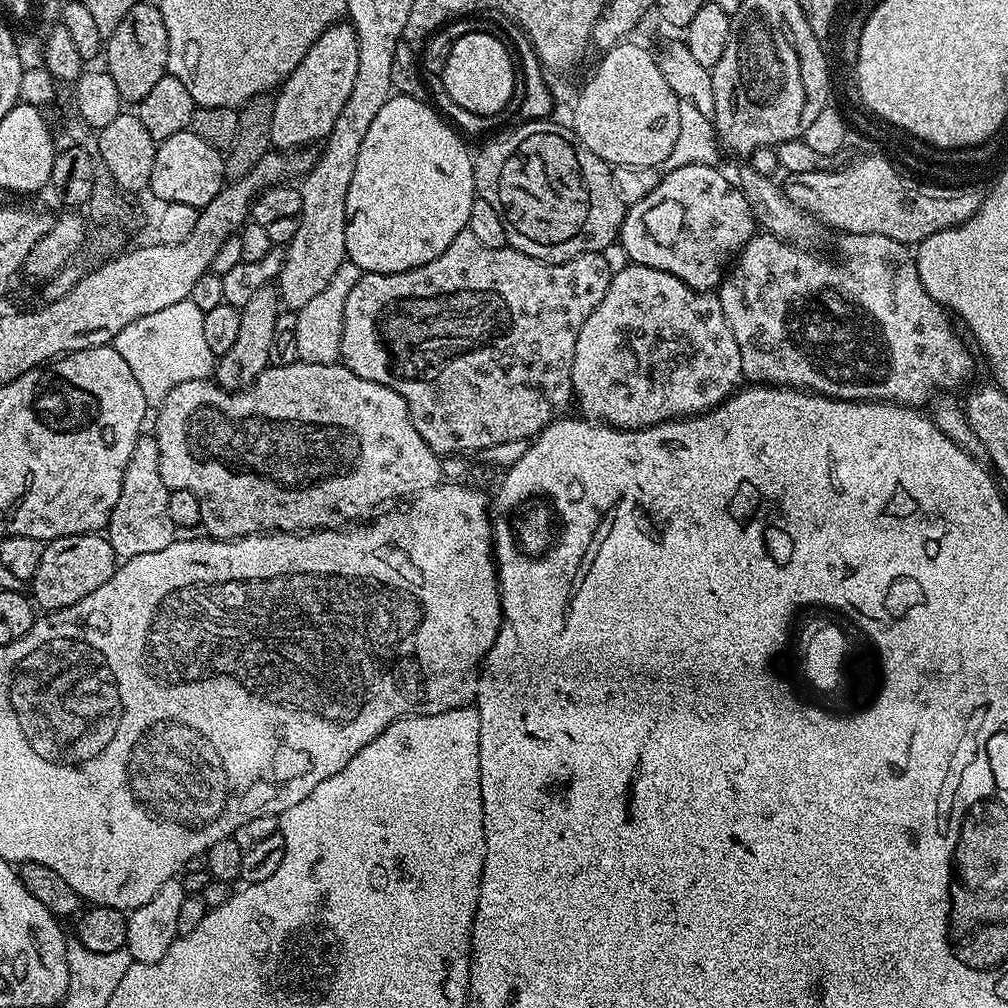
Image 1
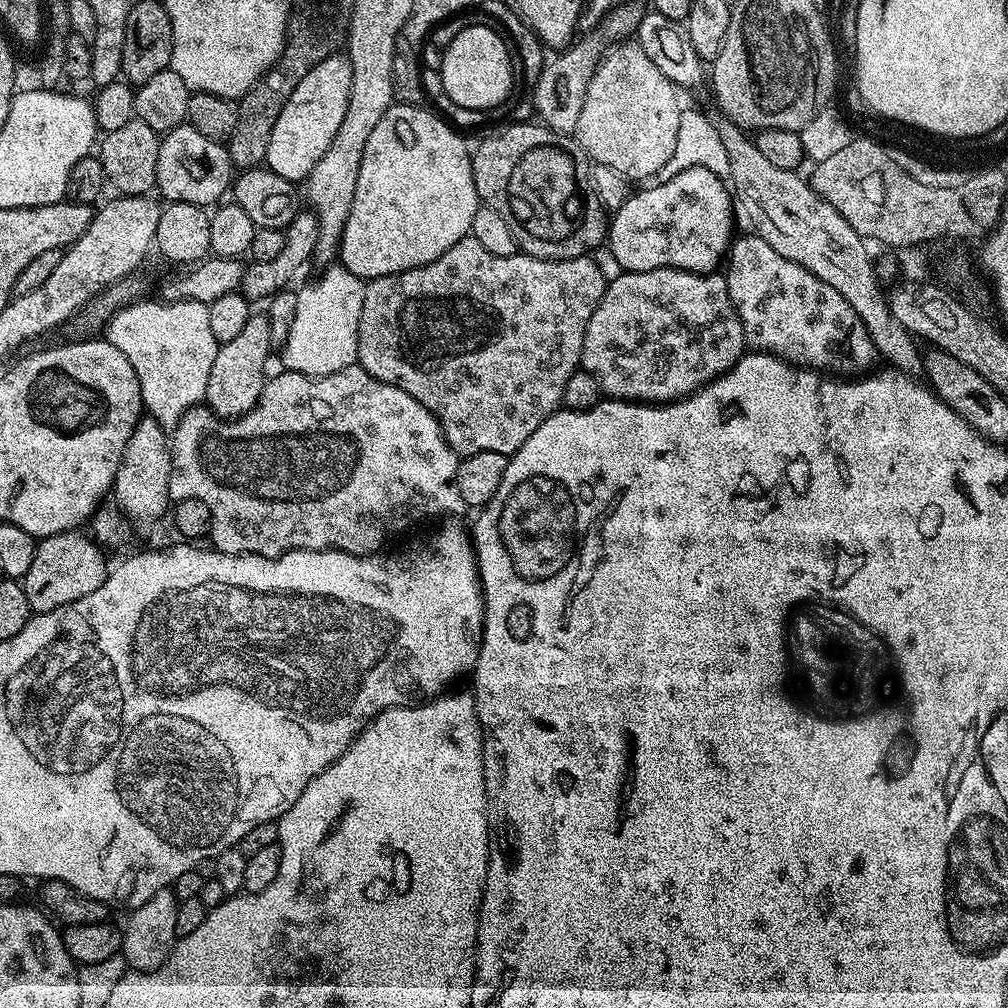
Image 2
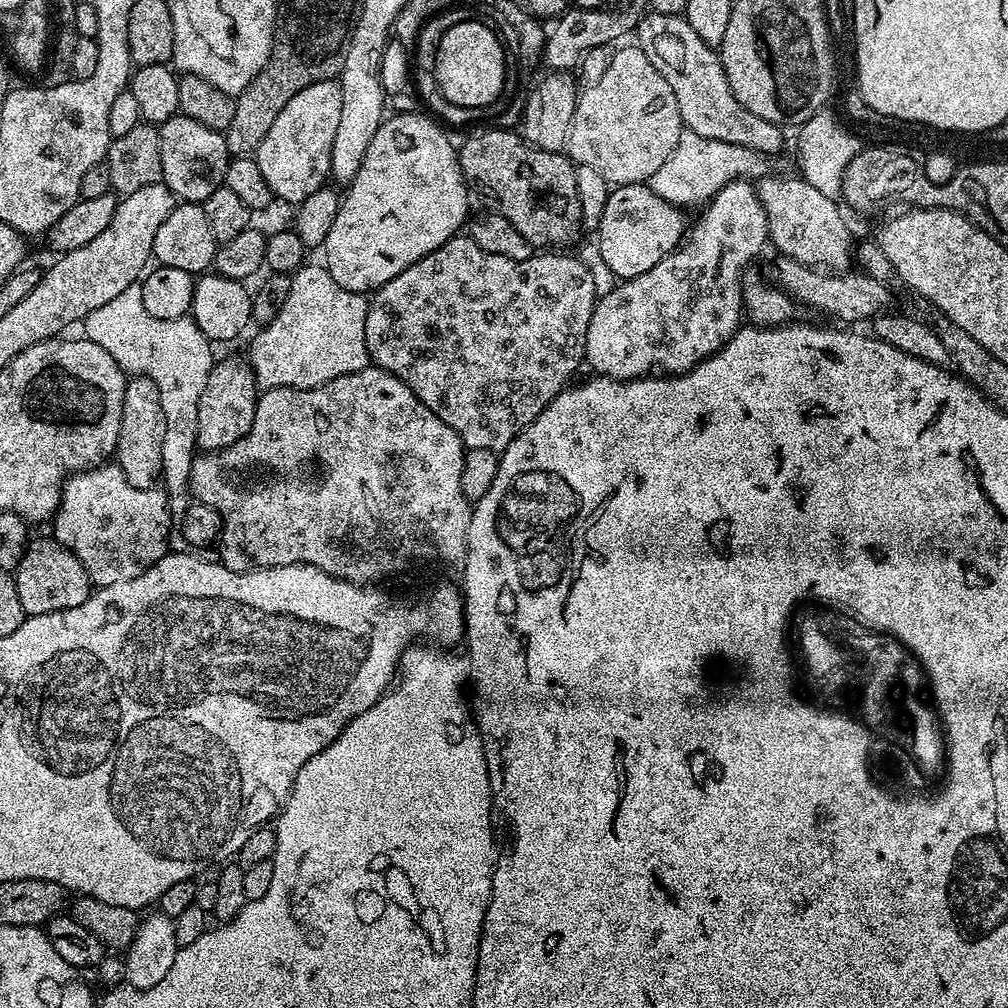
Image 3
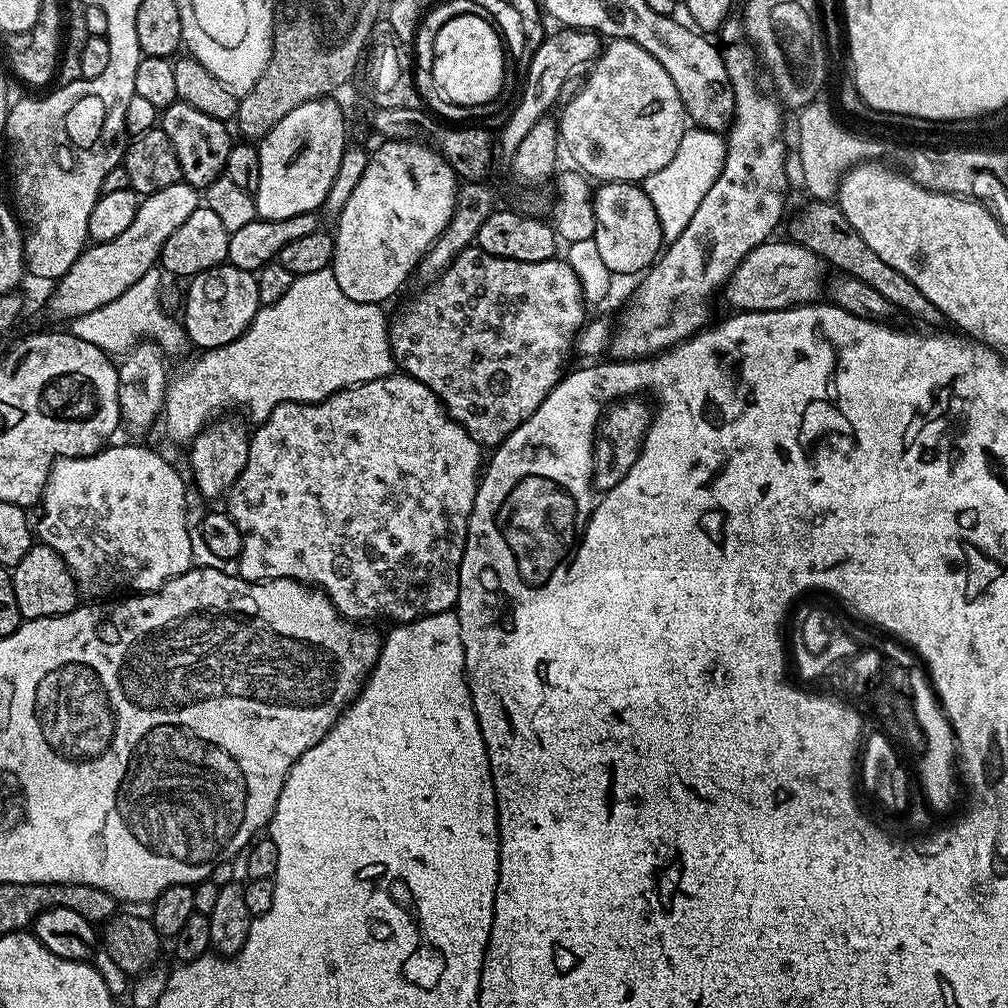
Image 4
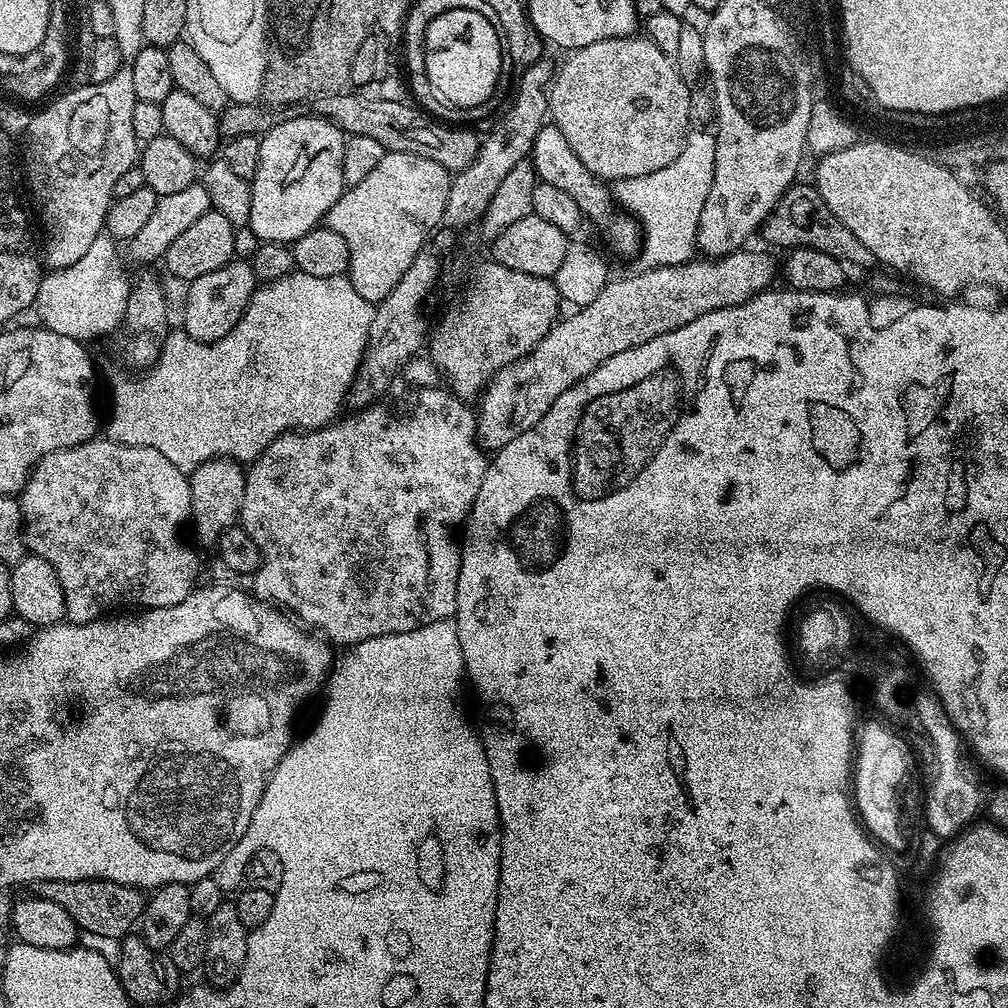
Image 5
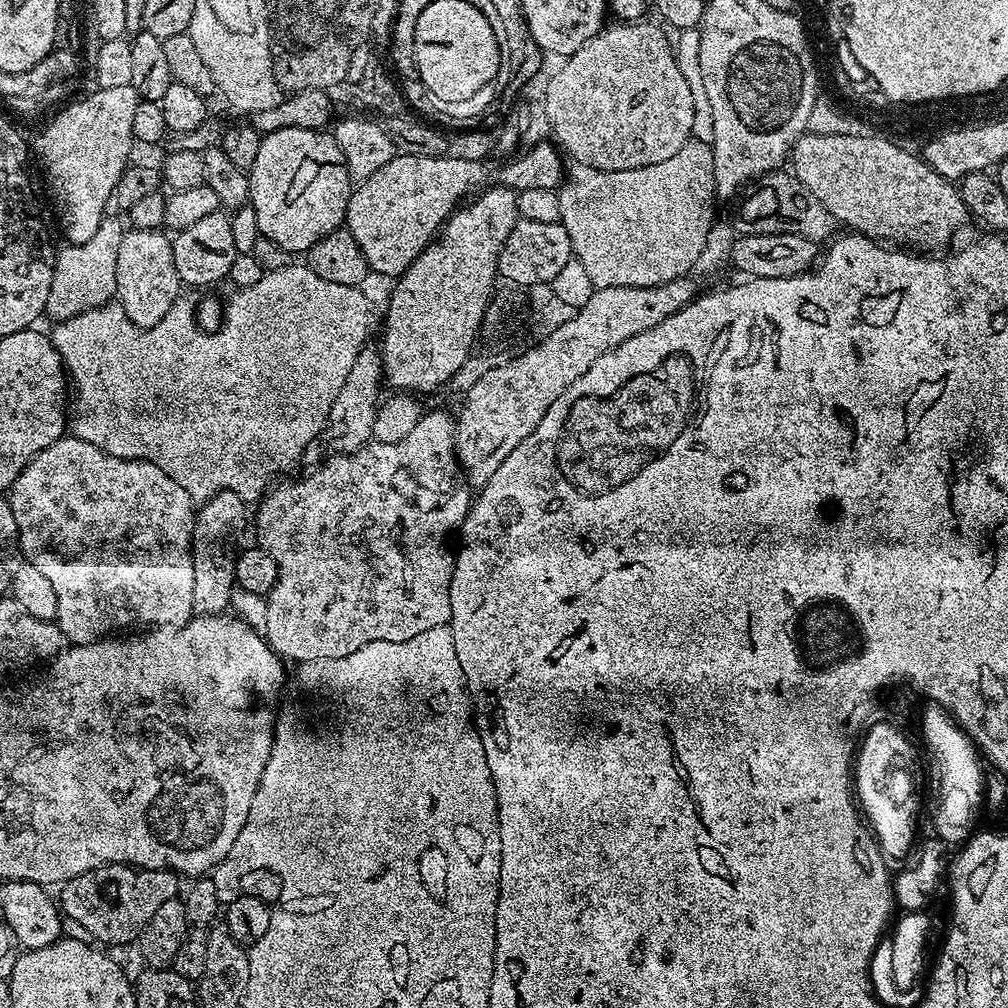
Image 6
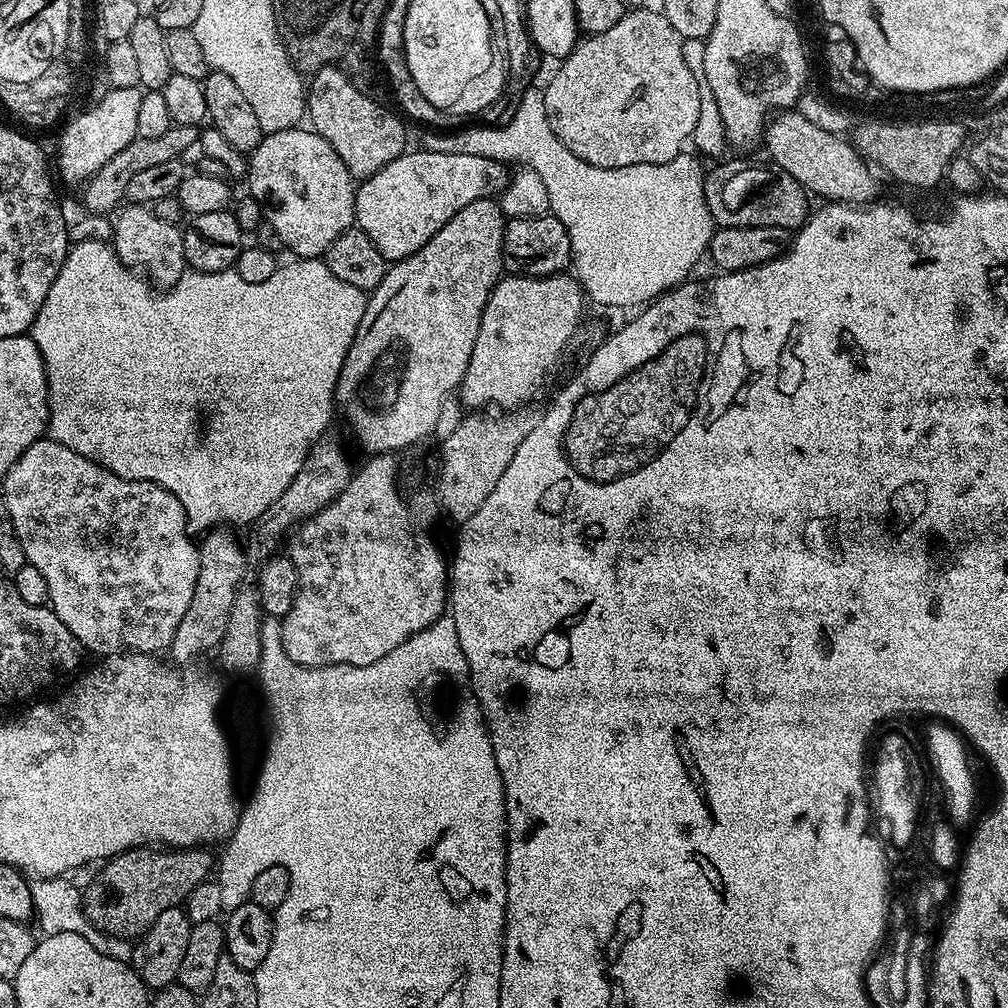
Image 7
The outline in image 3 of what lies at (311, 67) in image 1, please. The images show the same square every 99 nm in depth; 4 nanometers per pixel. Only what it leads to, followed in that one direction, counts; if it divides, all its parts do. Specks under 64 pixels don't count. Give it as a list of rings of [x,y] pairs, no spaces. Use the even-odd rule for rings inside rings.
[[[336,80],[313,82],[286,102],[282,114],[270,126],[270,134],[262,138],[254,153],[258,170],[262,170],[262,178],[266,178],[266,186],[270,186],[277,201],[299,206],[314,190],[325,187],[332,171],[330,156],[341,115],[342,90]]]

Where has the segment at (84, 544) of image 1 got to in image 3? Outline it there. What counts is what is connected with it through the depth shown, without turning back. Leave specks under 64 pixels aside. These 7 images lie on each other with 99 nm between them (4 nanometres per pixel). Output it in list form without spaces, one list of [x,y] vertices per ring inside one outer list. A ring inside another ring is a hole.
[[[55,538],[47,539],[33,539],[29,543],[26,554],[22,554],[22,562],[18,562],[14,573],[18,586],[18,599],[22,602],[25,616],[50,614],[54,610],[70,610],[70,606],[82,606],[82,602],[86,602],[86,598],[94,591],[92,579],[88,577],[88,571],[84,569],[80,559],[65,544],[58,543]]]

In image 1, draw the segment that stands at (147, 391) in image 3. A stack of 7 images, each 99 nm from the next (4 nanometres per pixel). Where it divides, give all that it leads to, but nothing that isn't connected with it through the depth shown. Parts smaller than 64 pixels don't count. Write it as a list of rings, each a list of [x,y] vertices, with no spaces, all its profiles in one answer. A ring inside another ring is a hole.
[[[141,435],[140,441],[134,446],[134,454],[130,454],[130,462],[126,462],[126,470],[122,478],[122,494],[118,494],[118,506],[108,519],[106,535],[114,554],[121,561],[134,558],[138,554],[154,554],[154,550],[166,550],[174,539],[174,529],[170,522],[170,514],[166,514],[166,502],[170,489],[162,482],[160,473],[160,451],[151,435]]]

